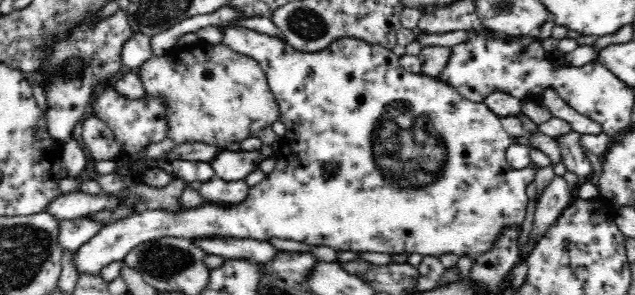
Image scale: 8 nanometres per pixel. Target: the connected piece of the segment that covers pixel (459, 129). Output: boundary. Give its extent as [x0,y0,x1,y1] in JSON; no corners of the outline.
[76,27,540,275]

